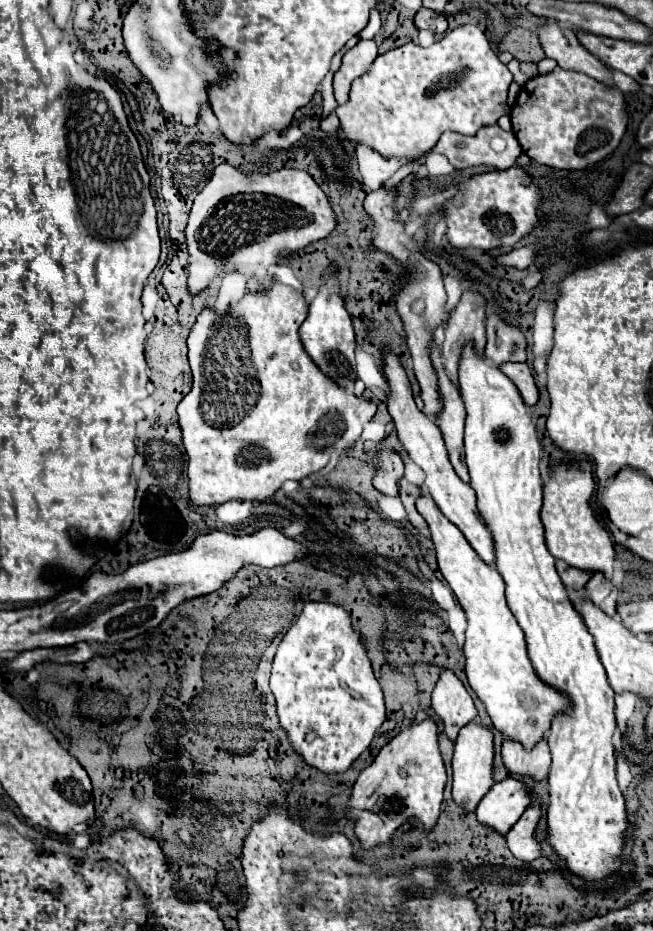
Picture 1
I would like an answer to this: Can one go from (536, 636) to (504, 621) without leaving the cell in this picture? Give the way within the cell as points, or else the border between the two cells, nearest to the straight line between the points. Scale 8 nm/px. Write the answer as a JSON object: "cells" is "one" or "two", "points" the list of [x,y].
{"cells":"two","points":[[505,582],[508,607],[515,615],[515,618],[517,618],[517,622],[519,622],[525,633],[530,661],[533,663],[535,672],[540,676]]}

